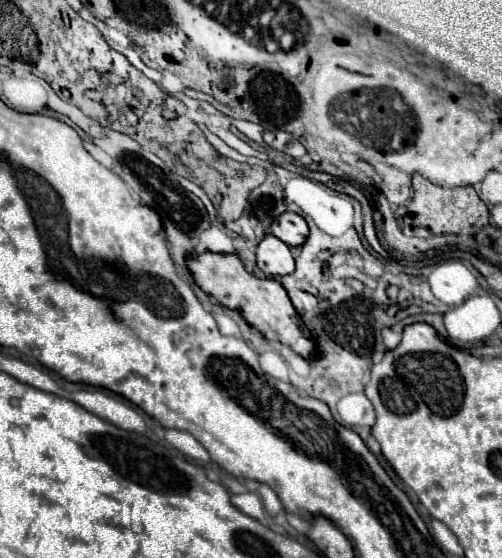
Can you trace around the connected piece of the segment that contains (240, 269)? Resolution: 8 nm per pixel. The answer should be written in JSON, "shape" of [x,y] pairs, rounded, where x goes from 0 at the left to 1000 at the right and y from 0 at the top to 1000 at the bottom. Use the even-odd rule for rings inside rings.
{"shape":[[[406,450],[406,453],[390,457],[390,461],[375,461],[371,475],[375,475],[390,511],[406,525],[422,529],[434,543],[450,547],[454,554],[478,557],[478,565],[506,590],[514,590],[530,608],[570,615],[574,622],[582,622],[602,640],[614,640],[618,633],[625,633],[622,608],[606,604],[602,575],[598,575],[590,554],[582,550],[582,543],[578,543],[578,536],[570,529],[570,518],[550,500],[514,500],[514,496],[498,493],[486,482],[486,475],[474,464],[474,457],[466,457],[466,453]]]}

